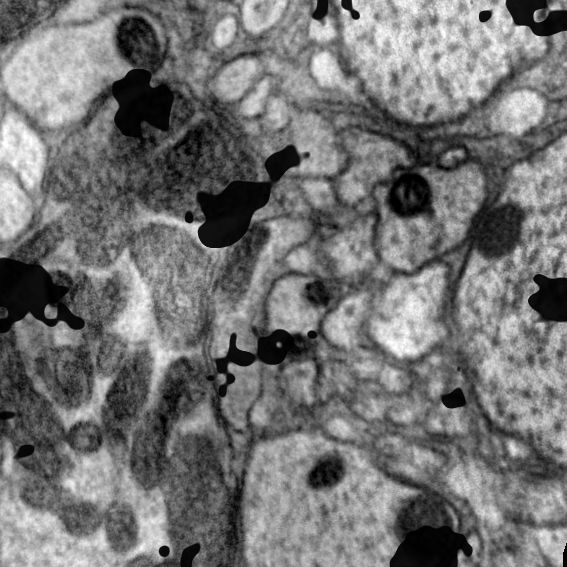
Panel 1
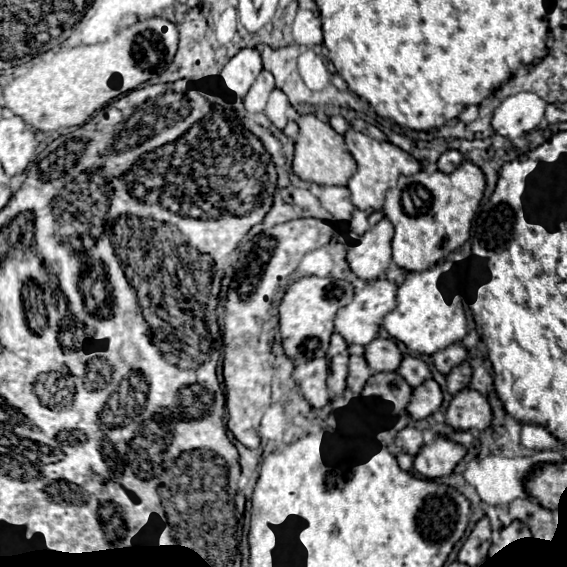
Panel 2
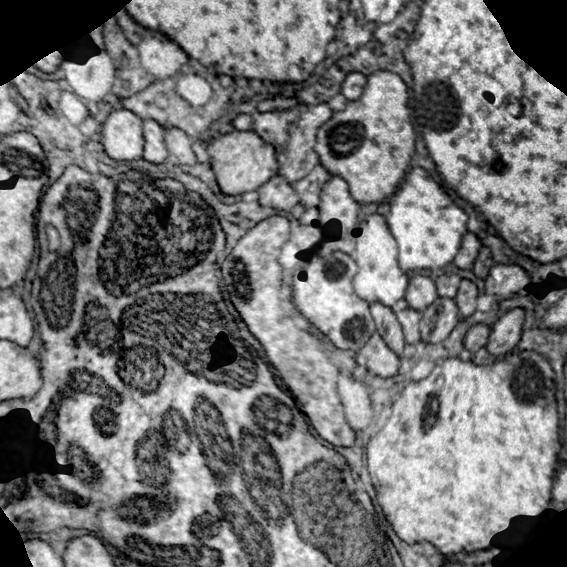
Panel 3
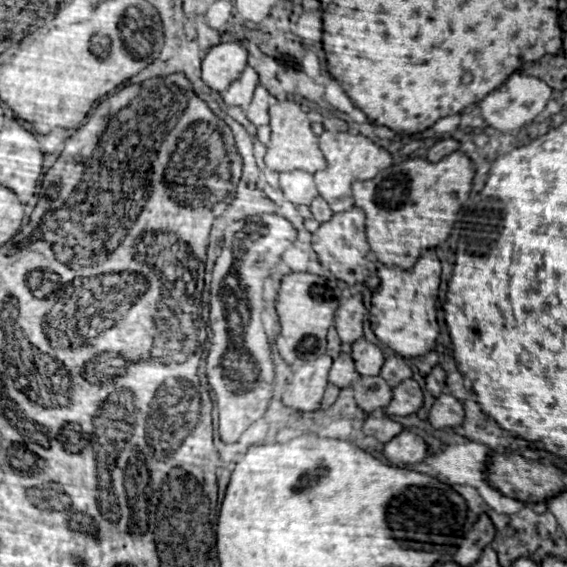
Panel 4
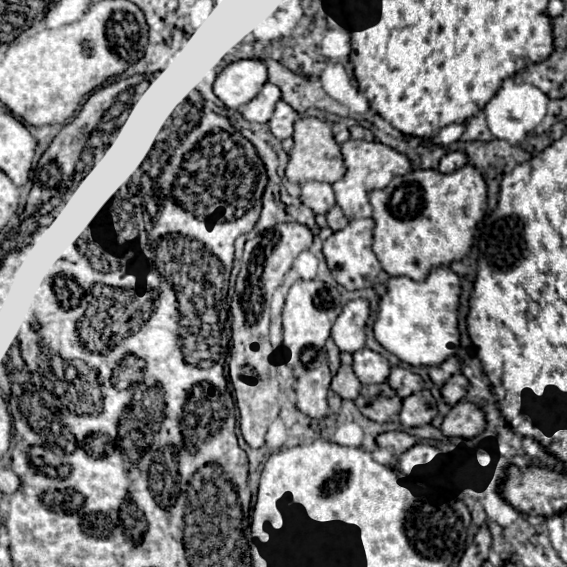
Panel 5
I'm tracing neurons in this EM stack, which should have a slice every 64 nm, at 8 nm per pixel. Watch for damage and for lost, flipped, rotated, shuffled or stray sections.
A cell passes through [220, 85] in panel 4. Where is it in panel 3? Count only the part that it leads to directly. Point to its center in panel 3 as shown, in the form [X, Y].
[123, 135]

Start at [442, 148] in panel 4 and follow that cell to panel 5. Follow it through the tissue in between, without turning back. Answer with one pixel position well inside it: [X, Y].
[453, 161]

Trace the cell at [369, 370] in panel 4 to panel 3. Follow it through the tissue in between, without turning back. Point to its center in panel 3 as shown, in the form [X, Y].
[422, 292]

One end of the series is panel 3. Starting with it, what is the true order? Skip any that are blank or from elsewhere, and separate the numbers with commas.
3, 2, 1, 5, 4

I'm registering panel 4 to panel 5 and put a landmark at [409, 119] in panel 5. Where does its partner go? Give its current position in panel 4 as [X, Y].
[396, 111]

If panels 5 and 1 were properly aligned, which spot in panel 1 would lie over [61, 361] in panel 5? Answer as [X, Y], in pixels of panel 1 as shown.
[52, 353]

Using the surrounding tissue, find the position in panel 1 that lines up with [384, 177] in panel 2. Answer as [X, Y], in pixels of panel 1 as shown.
[381, 170]

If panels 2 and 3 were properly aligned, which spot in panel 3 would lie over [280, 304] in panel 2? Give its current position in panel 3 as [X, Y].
[291, 306]

